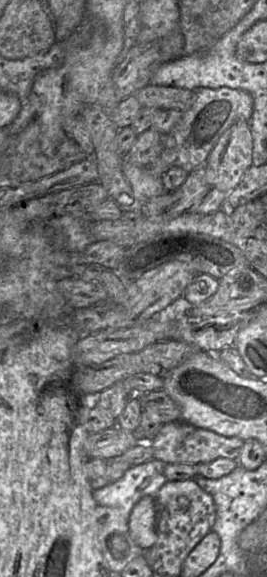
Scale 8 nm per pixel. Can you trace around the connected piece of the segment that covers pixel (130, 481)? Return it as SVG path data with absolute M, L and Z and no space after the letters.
M151 460L130 467L115 482L94 490L93 497L100 506L116 509L120 516L129 520L131 510L143 496L155 498L159 489L168 481L164 475L166 463Z

